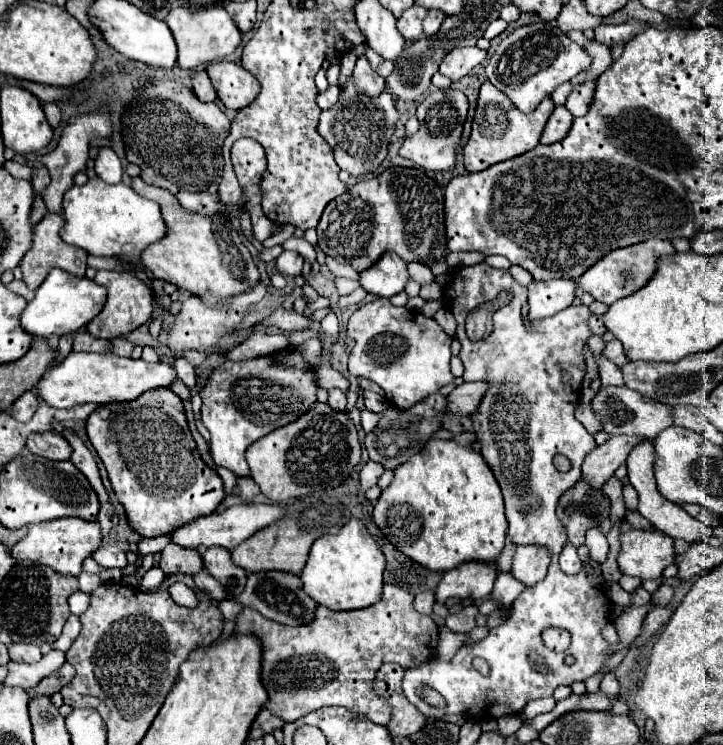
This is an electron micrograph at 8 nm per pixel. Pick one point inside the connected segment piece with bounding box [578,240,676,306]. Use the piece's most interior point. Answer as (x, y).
(616, 275)

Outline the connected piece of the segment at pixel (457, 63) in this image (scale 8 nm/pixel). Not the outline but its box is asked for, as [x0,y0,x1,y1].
[440,48,486,82]

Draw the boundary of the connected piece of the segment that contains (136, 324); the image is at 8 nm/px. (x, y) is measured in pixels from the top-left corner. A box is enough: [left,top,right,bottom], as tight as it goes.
[88,270,154,340]

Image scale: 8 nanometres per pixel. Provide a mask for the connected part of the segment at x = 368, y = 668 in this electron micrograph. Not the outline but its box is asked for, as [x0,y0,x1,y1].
[236,584,438,726]

